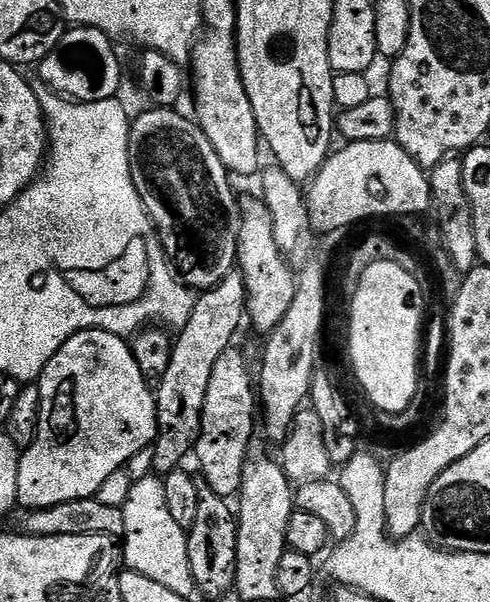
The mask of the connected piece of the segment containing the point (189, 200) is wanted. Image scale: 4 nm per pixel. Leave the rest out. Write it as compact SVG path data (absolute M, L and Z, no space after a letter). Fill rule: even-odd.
M148 108L129 123L129 167L135 188L145 205L155 227L156 237L161 238L165 254L177 265L186 287L193 292L215 288L219 280L234 273L237 266L237 245L241 212L239 198L233 195L231 175L223 160L215 152L211 140L202 132L192 117L184 118L177 108Z

